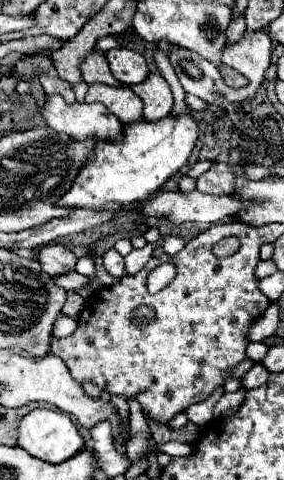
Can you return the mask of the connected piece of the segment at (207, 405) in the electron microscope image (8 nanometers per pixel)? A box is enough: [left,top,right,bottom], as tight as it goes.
[185,387,223,425]

